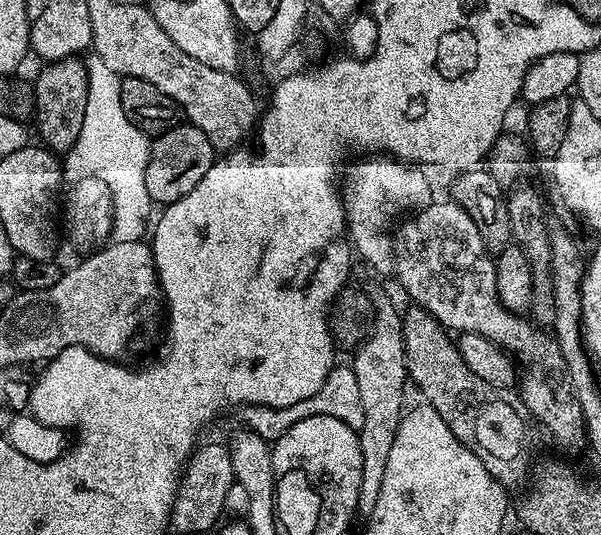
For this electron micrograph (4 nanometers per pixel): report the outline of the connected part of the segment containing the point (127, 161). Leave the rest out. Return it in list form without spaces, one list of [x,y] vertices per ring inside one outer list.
[[[95,56],[89,57],[86,65],[92,75],[92,106],[86,106],[84,113],[88,118],[88,130],[92,130],[92,134],[88,134],[88,162],[92,162],[92,170],[104,170],[104,182],[110,188],[113,199],[118,200],[112,215],[110,238],[113,242],[138,241],[145,237],[154,209],[152,197],[146,192],[150,138],[128,119],[126,112],[122,112],[121,75],[106,68],[106,64]]]

